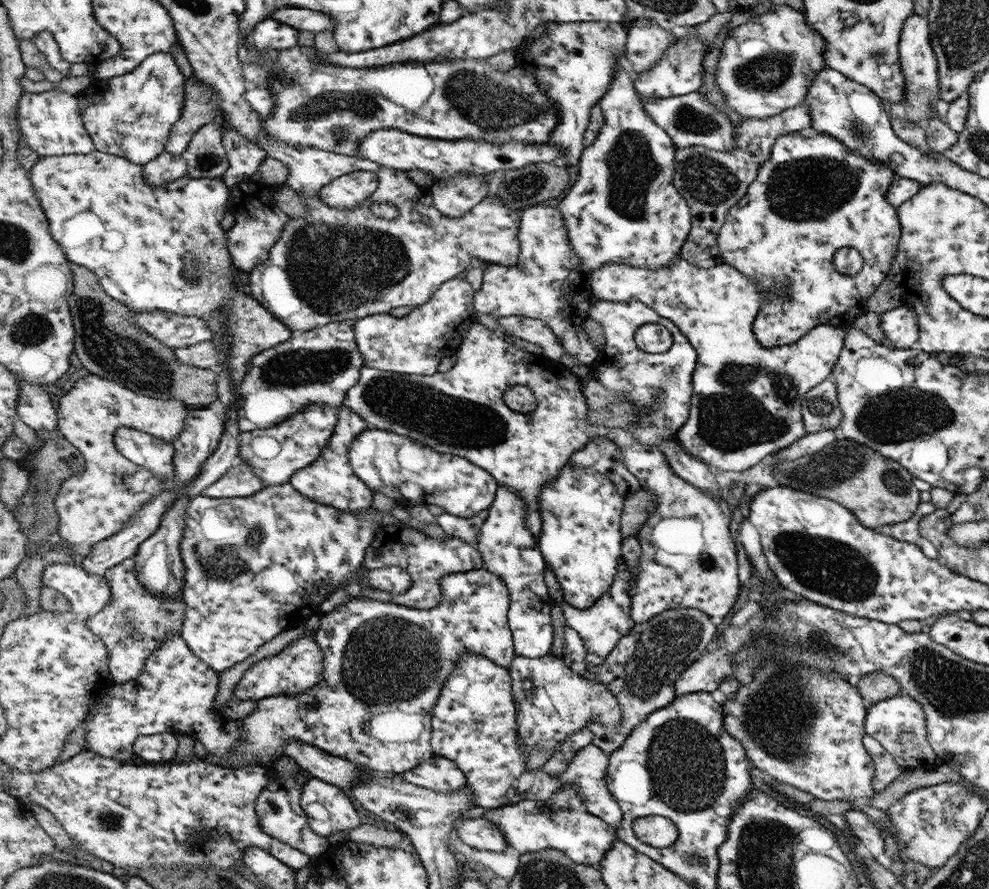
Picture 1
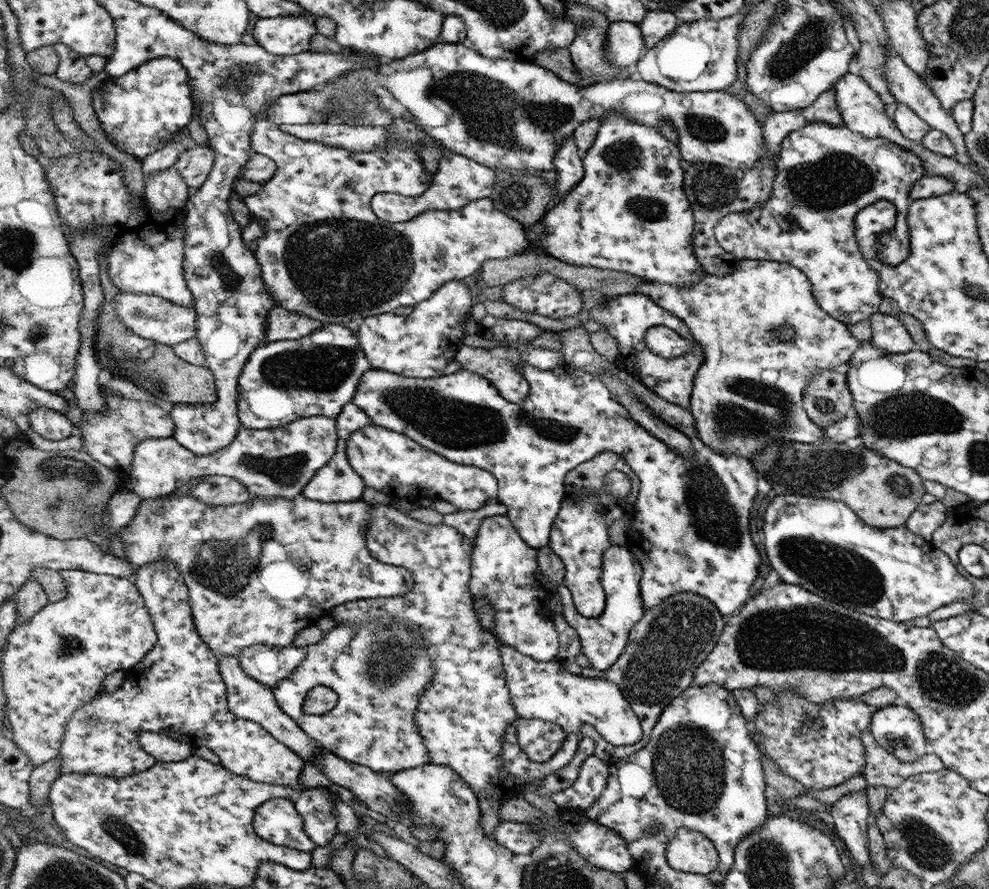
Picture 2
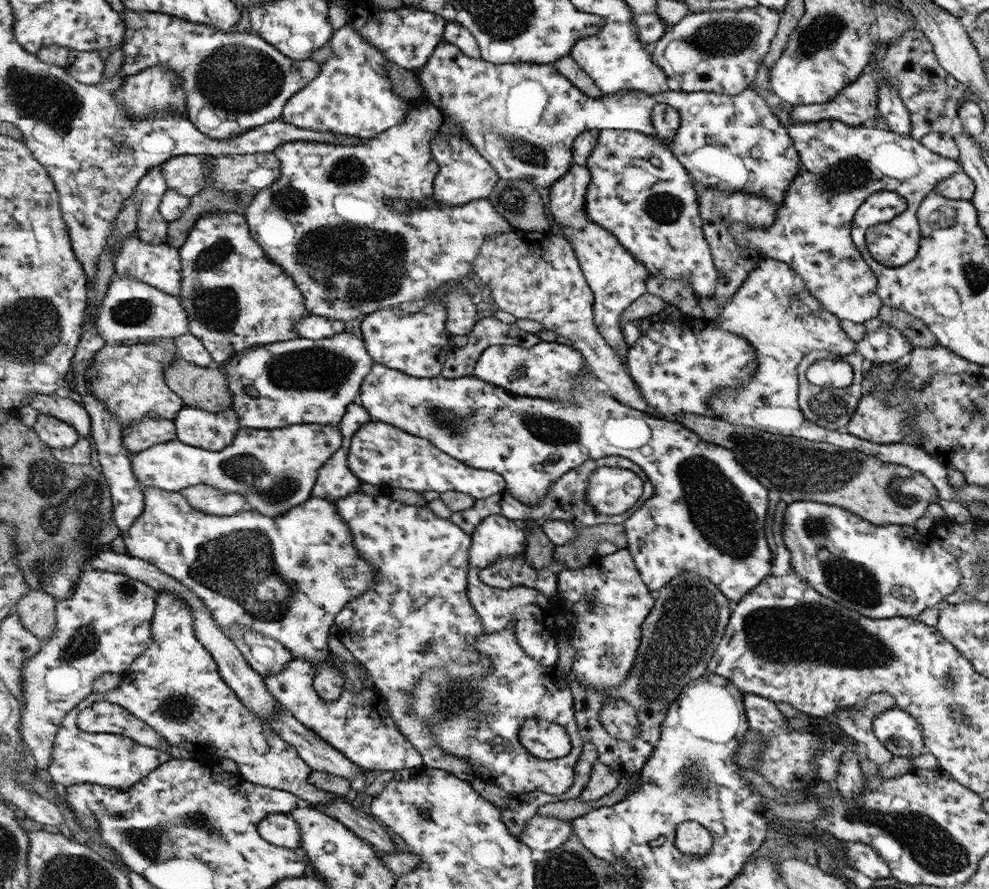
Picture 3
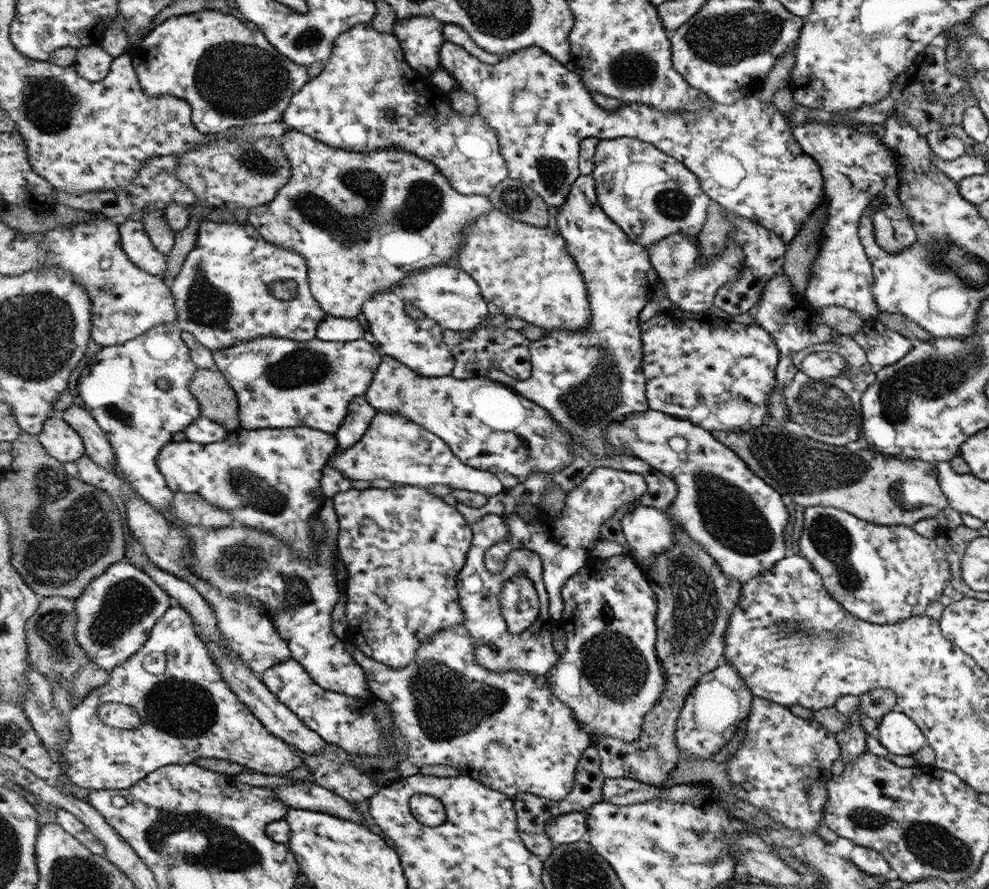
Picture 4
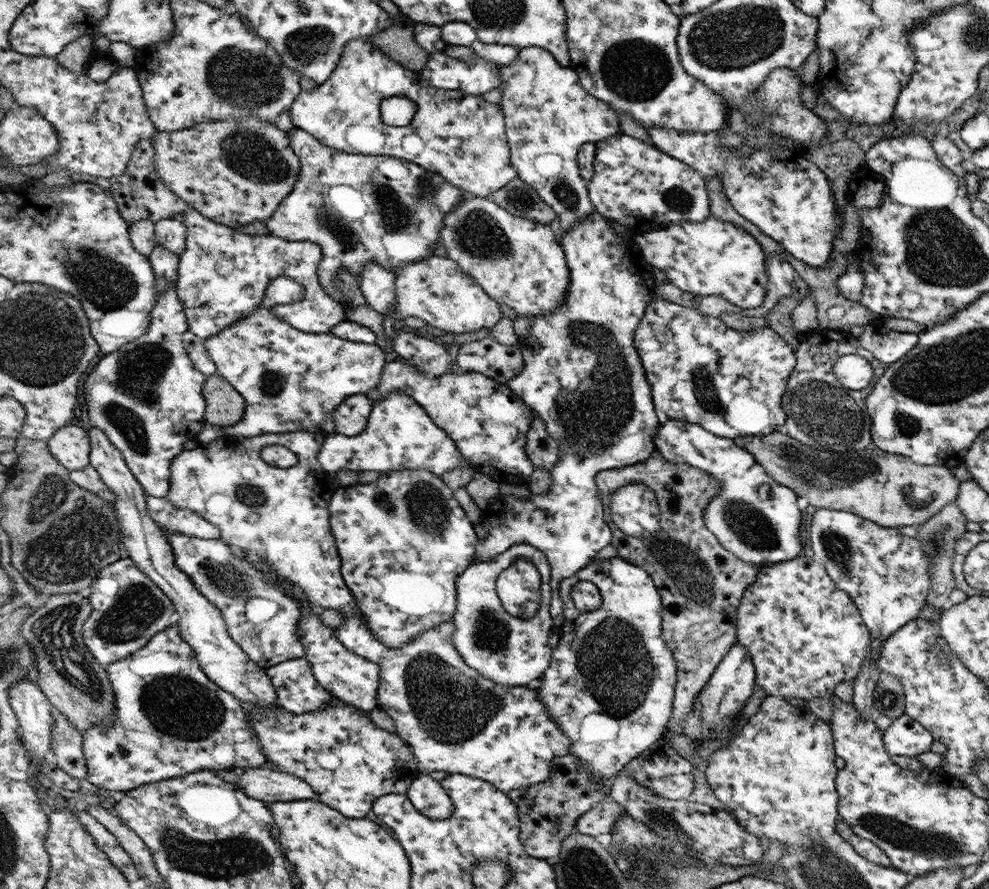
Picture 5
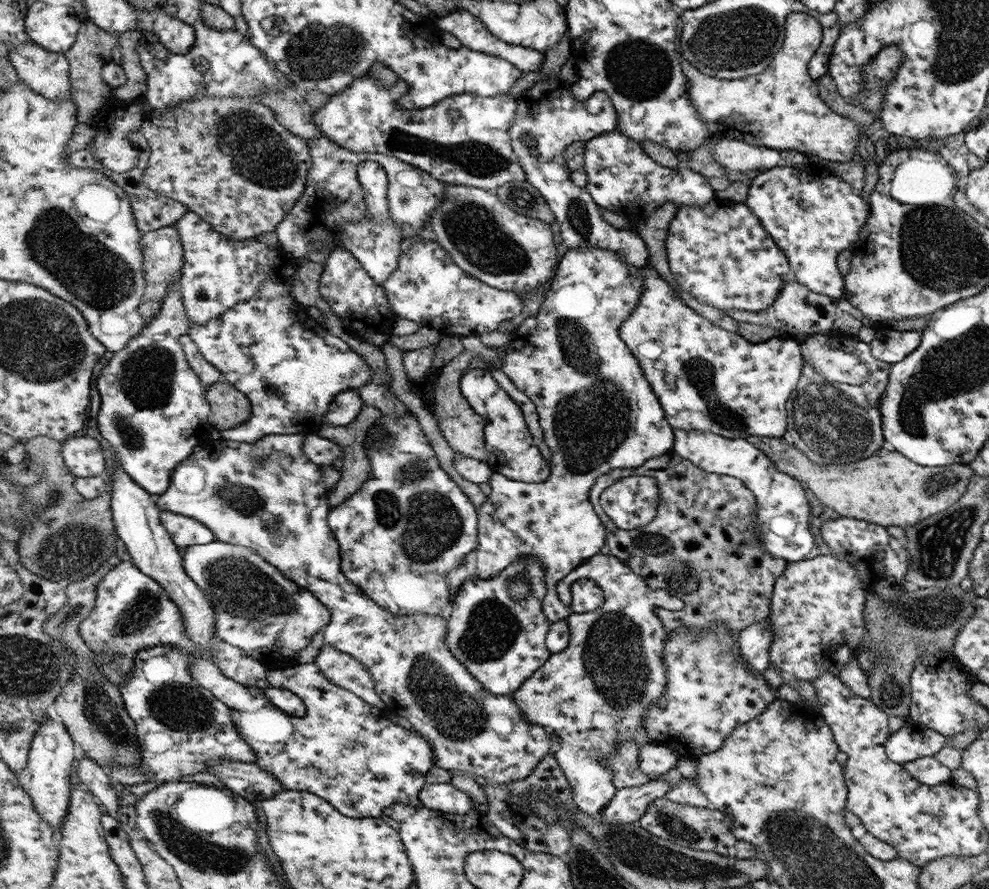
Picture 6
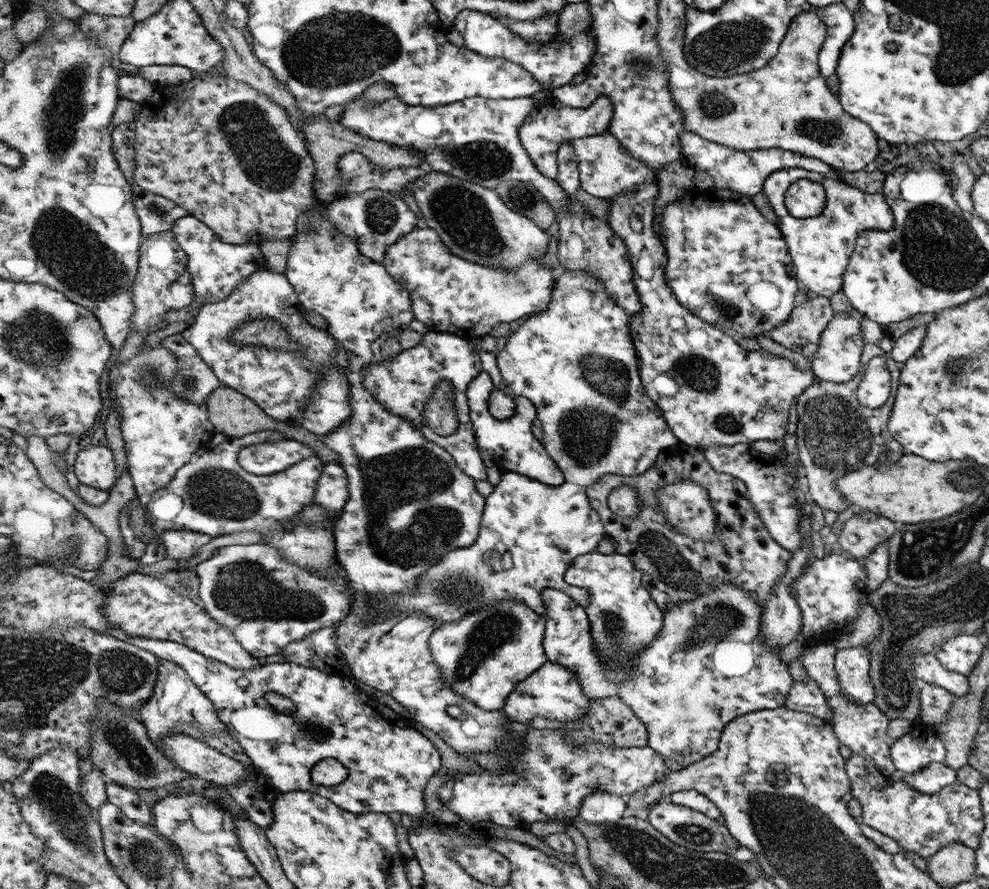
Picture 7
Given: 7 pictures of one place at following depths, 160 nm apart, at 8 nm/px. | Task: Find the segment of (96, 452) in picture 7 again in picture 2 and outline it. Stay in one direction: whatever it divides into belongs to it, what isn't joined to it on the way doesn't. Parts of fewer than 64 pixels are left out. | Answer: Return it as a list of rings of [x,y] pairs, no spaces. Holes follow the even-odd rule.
[[[40,408],[34,410],[30,415],[32,430],[40,433],[42,436],[50,440],[64,440],[74,434],[74,422],[52,408]]]

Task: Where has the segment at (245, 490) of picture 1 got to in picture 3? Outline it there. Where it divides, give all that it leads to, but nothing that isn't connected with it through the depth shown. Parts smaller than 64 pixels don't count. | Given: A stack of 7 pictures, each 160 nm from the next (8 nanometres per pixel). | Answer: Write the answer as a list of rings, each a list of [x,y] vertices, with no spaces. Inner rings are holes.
[[[201,484],[182,491],[191,503],[201,511],[216,516],[232,516],[245,510],[245,498],[238,493],[225,493],[219,488]]]

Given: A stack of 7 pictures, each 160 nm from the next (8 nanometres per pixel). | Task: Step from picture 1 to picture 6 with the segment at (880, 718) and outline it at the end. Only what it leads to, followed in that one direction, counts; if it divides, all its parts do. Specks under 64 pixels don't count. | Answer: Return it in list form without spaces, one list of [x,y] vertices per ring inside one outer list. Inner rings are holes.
[[[910,720],[906,726],[893,732],[886,742],[887,756],[896,764],[904,765],[914,760],[935,757],[945,746],[947,737],[922,723]]]

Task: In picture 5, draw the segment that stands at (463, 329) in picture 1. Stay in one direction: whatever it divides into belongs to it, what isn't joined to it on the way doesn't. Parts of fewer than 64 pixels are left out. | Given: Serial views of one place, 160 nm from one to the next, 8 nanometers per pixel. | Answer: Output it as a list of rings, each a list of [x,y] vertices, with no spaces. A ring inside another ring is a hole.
[[[375,262],[367,264],[359,278],[364,297],[367,298],[367,308],[384,317],[392,313],[398,295],[395,291],[396,276],[396,271],[384,269],[383,265]],[[398,332],[398,334],[394,336],[394,340],[392,340],[392,349],[399,354],[399,359],[413,366],[417,366],[425,373],[431,372],[436,377],[446,374],[448,369],[452,366],[445,342],[428,340],[428,338],[424,336],[412,334],[412,332]]]

